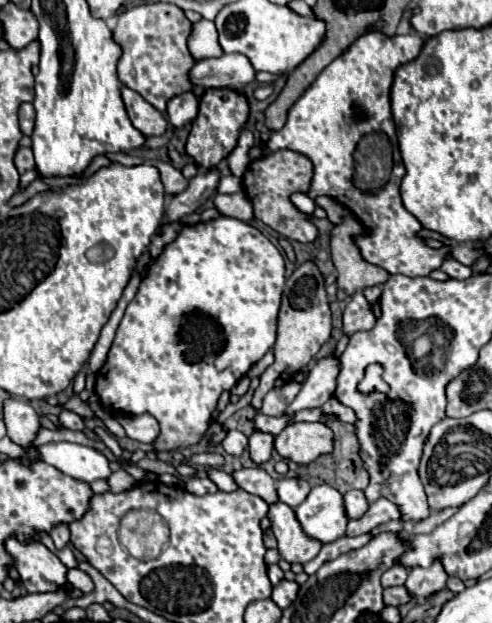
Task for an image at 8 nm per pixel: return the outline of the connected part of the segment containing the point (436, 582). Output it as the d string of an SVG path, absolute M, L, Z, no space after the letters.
M435 560L429 568L421 568L415 566L409 570L409 578L405 582L405 586L415 594L415 596L431 596L433 592L439 592L445 588L447 584L447 572L445 568L441 568L441 560Z

